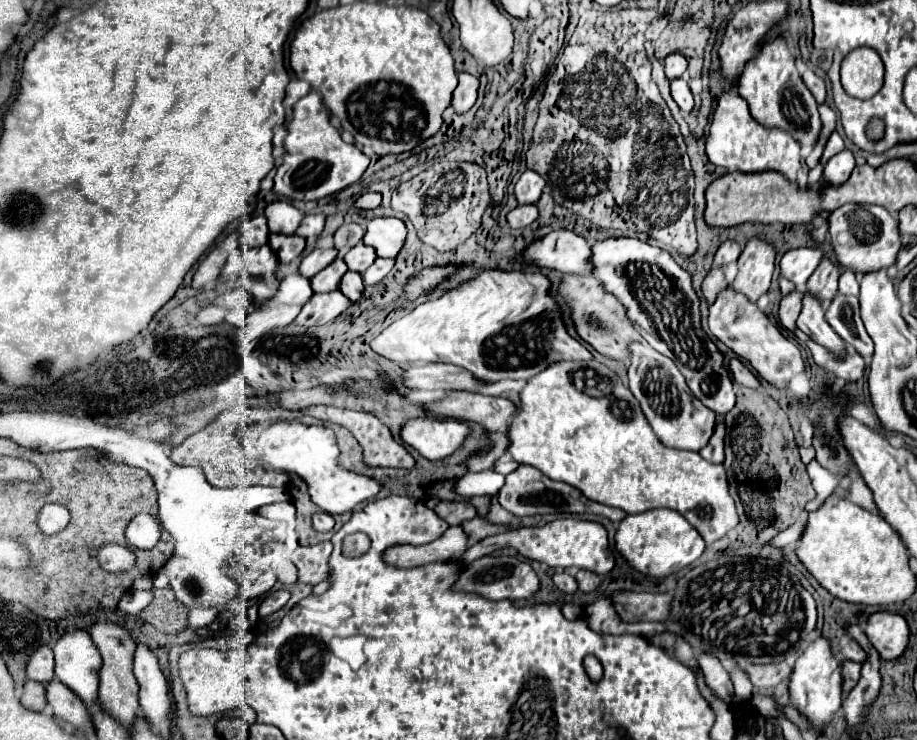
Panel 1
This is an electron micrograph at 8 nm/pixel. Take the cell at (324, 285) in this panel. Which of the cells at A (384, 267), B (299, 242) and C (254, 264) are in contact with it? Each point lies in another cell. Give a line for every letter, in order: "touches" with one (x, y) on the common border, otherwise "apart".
A: apart
B: apart
C: apart

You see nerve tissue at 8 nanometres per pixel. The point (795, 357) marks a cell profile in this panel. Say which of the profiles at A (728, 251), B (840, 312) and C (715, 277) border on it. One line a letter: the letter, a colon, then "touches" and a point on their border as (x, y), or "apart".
A: apart
B: apart
C: touches (718, 294)

